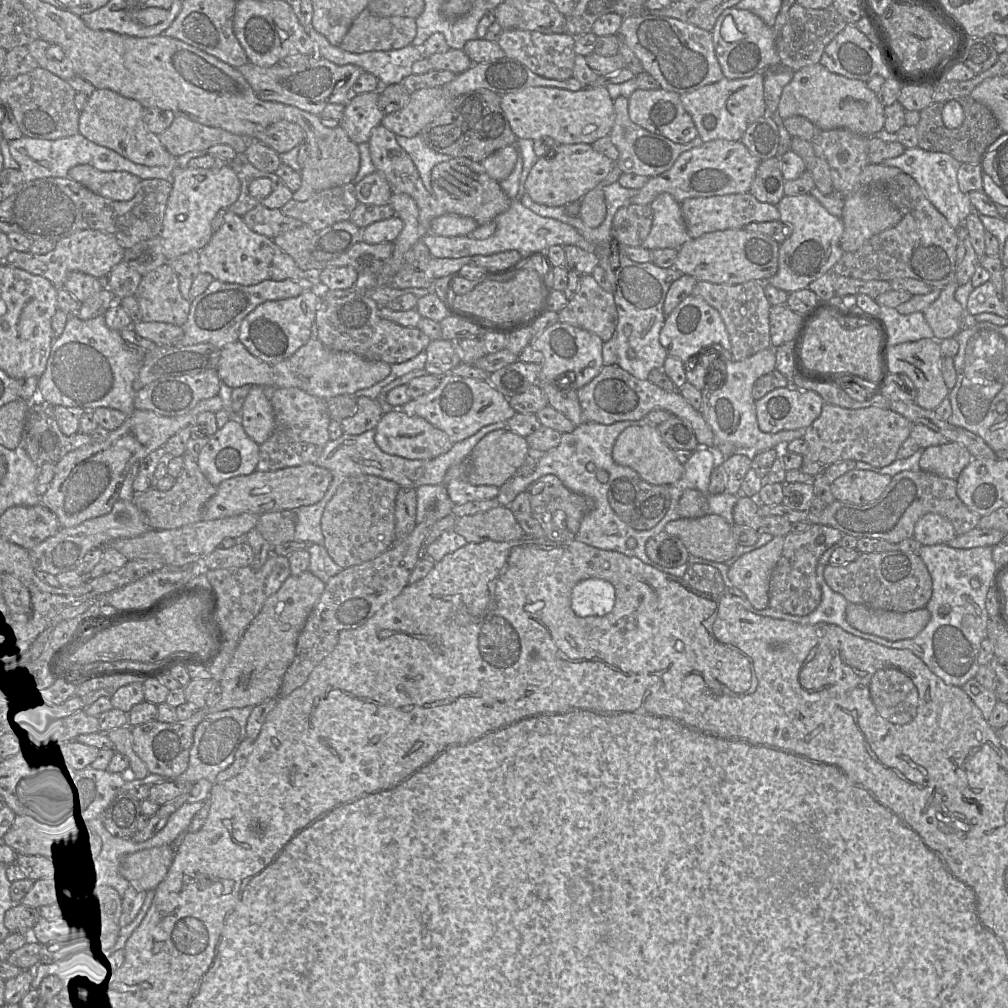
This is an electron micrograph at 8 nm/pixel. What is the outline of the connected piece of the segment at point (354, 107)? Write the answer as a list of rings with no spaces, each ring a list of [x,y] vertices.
[[[379,91],[352,94],[346,104],[340,126],[357,145],[369,142],[372,130],[385,116],[378,106],[378,97]]]

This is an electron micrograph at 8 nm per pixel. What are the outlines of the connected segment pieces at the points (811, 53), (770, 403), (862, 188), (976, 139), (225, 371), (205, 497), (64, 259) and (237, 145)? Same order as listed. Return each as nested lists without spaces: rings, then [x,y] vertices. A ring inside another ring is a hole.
[[[797,3],[793,4],[789,9],[785,25],[776,36],[780,66],[797,71],[819,63],[825,47],[846,25],[847,22],[833,6],[824,9],[808,9]]]
[[[789,381],[788,387],[777,388],[755,401],[756,416],[759,428],[765,433],[806,429],[821,414],[823,398],[811,390],[799,390]]]
[[[869,163],[859,175],[859,188],[852,194],[843,196],[844,207],[841,219],[844,223],[844,231],[840,245],[844,252],[858,250],[871,237],[900,222],[901,213],[882,192],[882,186],[901,172],[897,167]]]
[[[971,95],[947,98],[960,104],[964,114],[961,125],[954,129],[945,127],[942,121],[942,111],[945,101],[932,102],[920,111],[920,120],[916,126],[918,147],[930,152],[942,152],[951,155],[960,163],[979,164],[985,159],[990,146],[1003,134],[1004,131],[992,111],[985,105],[974,100]]]
[[[240,341],[221,348],[217,372],[220,380],[232,389],[243,385],[275,387],[272,366],[252,355]]]
[[[185,452],[182,458],[182,472],[176,478],[171,489],[159,491],[156,488],[149,488],[145,492],[135,492],[134,503],[142,513],[143,520],[151,529],[175,529],[202,521],[203,508],[217,491],[217,487],[207,480],[191,455]]]
[[[82,230],[55,243],[54,249],[46,254],[11,251],[3,260],[3,264],[22,269],[30,274],[42,276],[53,286],[63,289],[72,272],[82,272],[97,279],[105,279],[112,268],[123,260],[125,249],[116,238],[99,230]]]
[[[175,116],[171,125],[158,138],[174,157],[190,151],[207,150],[219,144],[229,145],[237,154],[242,154],[250,141],[243,136],[200,124],[184,116]]]

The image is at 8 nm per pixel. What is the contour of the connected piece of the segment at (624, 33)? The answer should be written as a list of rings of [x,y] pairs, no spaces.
[[[644,9],[639,15],[623,18],[619,35],[649,73],[666,91],[680,95],[716,83],[724,77],[718,62],[710,31],[676,18],[650,14]]]

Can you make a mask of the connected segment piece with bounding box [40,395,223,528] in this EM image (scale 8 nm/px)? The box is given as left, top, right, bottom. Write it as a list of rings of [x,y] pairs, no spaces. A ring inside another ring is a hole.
[[[219,395],[200,401],[191,411],[180,416],[161,416],[149,410],[134,410],[127,420],[116,430],[110,432],[108,438],[100,443],[84,445],[68,452],[55,463],[55,474],[48,489],[40,496],[40,504],[50,509],[60,523],[60,528],[74,527],[85,520],[109,513],[119,499],[122,475],[132,466],[140,467],[141,462],[152,451],[162,448],[167,440],[181,429],[194,424],[196,417],[202,412],[216,413],[223,409]]]

